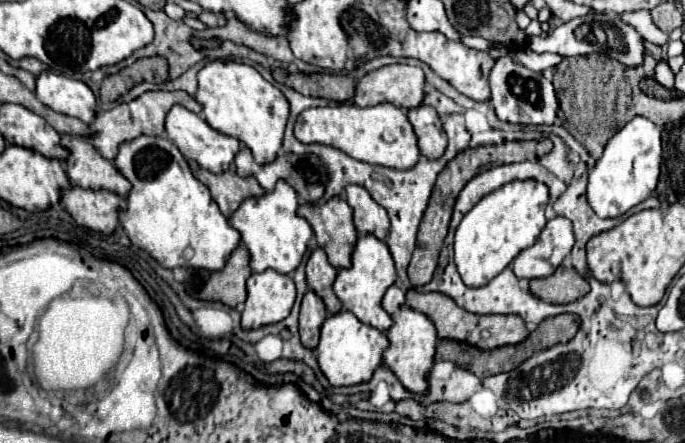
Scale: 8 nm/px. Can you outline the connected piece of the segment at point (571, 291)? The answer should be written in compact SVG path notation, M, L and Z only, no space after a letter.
M559 267L551 277L533 279L531 281L531 293L545 303L571 303L589 293L587 281L575 271Z

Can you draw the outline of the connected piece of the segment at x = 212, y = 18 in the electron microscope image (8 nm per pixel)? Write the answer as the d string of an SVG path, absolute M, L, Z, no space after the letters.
M209 11L199 13L197 19L199 19L201 23L205 23L207 27L221 27L221 25L225 25L225 15L213 15L213 13L209 13Z

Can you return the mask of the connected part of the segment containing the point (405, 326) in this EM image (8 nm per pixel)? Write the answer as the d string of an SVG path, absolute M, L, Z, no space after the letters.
M391 285L383 297L383 309L391 315L393 325L387 331L389 347L383 353L383 363L395 373L395 377L401 381L401 385L415 393L415 395L427 395L429 393L429 381L427 375L433 369L435 363L435 351L437 351L437 331L433 323L421 315L419 311L411 309L405 303L405 293L397 287Z

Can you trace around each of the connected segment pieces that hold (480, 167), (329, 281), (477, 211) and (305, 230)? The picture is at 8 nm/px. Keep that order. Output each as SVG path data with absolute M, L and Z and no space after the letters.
M489 145L489 147L477 147L477 149L467 149L463 153L459 153L453 161L447 163L447 167L439 173L437 177L437 183L435 183L435 189L431 193L431 201L429 201L429 207L425 209L425 215L421 219L421 225L419 225L419 233L417 233L417 249L413 253L413 259L409 263L409 281L413 287L421 287L425 283L431 281L433 277L433 271L437 267L437 257L439 257L439 251L441 251L441 245L443 245L443 239L447 235L447 229L449 229L449 219L451 219L451 213L453 213L453 207L455 207L455 201L461 193L461 189L465 187L465 183L491 169L491 167L497 167L497 165L503 165L507 163L507 157L505 157L505 149L503 145Z
M315 249L307 261L307 283L309 287L323 299L329 315L341 311L341 301L333 293L333 281L337 277L337 269L329 263L323 249Z
M513 181L507 183L505 187L499 187L497 191L485 195L459 223L457 231L455 231L455 265L457 271L463 279L463 283L467 287L483 287L487 285L493 277L497 277L523 249L531 247L537 241L537 235L541 233L541 229L545 227L547 219L543 215L543 209L549 201L549 193L547 187L543 183L537 181Z
M279 181L273 193L265 193L257 199L245 199L245 203L241 203L241 207L233 213L231 225L241 233L241 239L247 245L251 253L251 269L255 273L269 267L279 273L293 273L303 261L313 229L307 219L297 215L297 207L299 203L295 189L289 183Z

